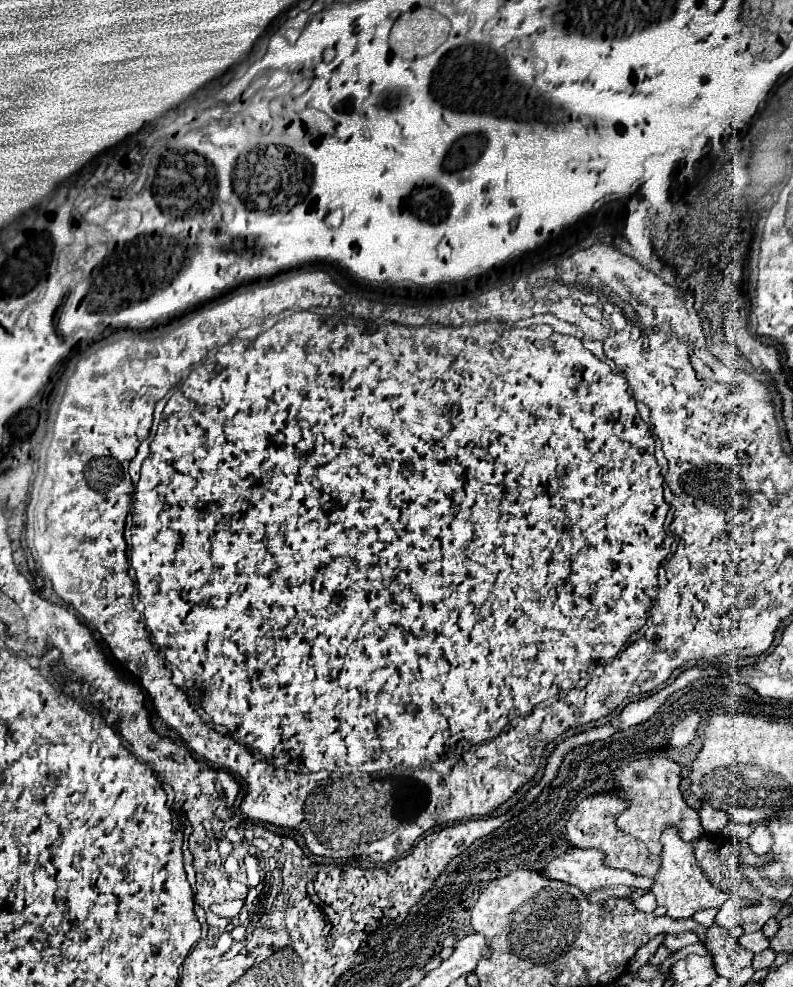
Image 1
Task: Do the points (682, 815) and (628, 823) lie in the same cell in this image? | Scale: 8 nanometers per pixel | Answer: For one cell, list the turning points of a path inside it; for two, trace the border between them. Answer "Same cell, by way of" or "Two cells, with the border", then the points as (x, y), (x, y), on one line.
Same cell, by way of (655, 812)

